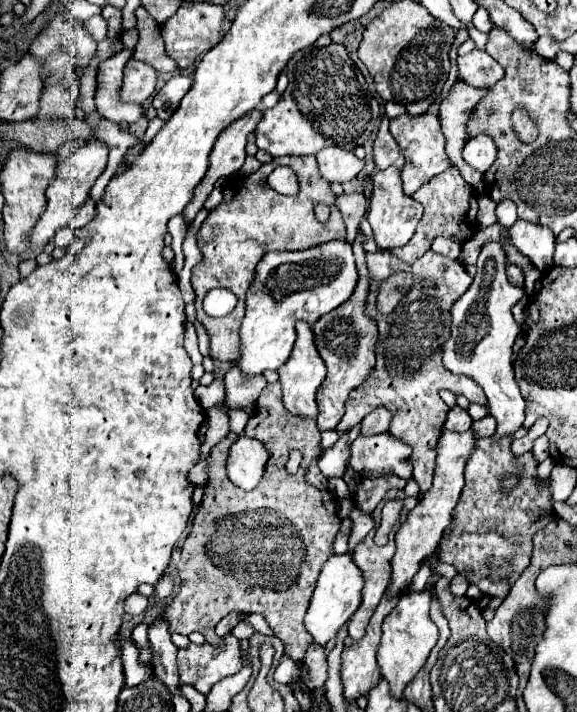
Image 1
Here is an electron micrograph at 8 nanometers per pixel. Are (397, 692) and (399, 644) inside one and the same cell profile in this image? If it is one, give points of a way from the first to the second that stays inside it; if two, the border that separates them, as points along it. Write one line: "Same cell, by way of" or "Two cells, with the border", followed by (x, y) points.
Same cell, by way of (399, 681)

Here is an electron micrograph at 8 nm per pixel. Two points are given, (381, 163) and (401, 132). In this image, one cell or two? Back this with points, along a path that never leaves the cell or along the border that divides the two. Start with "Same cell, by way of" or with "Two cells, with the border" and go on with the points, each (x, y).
Two cells, with the border (389, 120), (390, 134), (392, 135), (392, 138), (396, 140), (397, 145), (400, 147), (400, 152), (404, 155), (405, 158), (404, 167), (401, 169)

